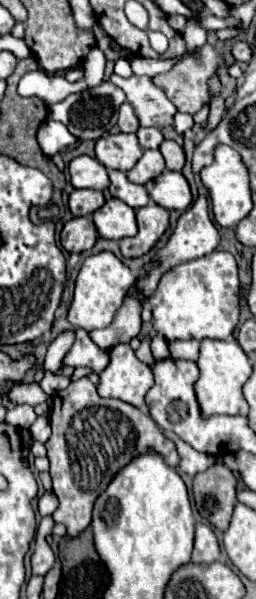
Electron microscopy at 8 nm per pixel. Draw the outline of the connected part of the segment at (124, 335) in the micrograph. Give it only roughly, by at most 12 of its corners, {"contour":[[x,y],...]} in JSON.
{"contour":[[124,298],[114,322],[92,330],[100,348],[128,342],[140,330],[142,304]]}

